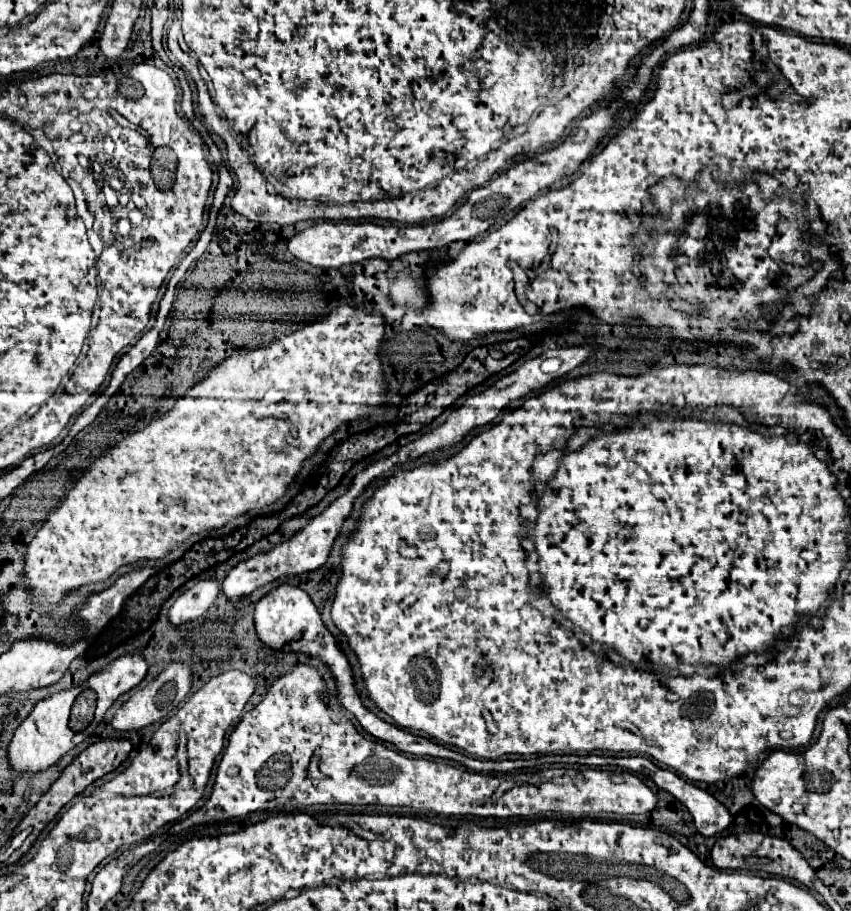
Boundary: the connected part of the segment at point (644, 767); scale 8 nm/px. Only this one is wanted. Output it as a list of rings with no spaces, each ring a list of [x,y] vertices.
[[[552,756],[552,762],[562,762],[562,764],[582,764],[582,766],[624,766],[626,770],[632,770],[632,772],[644,772],[646,776],[650,776],[652,778],[652,782],[658,786],[658,788],[662,788],[662,790],[666,790],[666,792],[670,792],[676,800],[680,800],[688,810],[690,810],[690,814],[694,816],[694,822],[696,822],[696,828],[698,828],[698,832],[702,834],[702,836],[714,836],[714,834],[718,834],[718,832],[722,832],[728,824],[730,824],[730,812],[714,798],[714,796],[710,796],[708,792],[704,792],[704,790],[700,790],[700,788],[696,788],[694,784],[690,784],[690,782],[686,782],[684,778],[680,778],[676,772],[672,772],[672,770],[664,770],[664,768],[660,768],[660,766],[656,766],[656,764],[652,764],[650,760],[646,760],[646,758],[642,758],[642,756],[636,756],[636,758],[604,758],[604,756]]]

